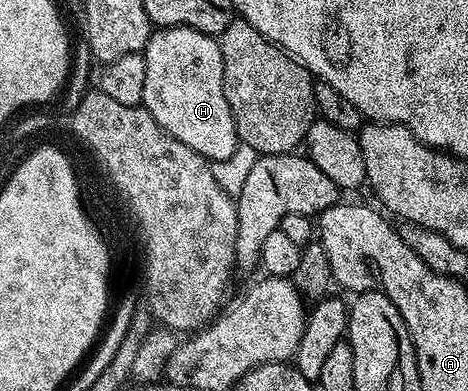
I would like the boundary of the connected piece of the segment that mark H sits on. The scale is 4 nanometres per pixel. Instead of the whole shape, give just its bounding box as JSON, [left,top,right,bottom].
[142,25,238,161]

